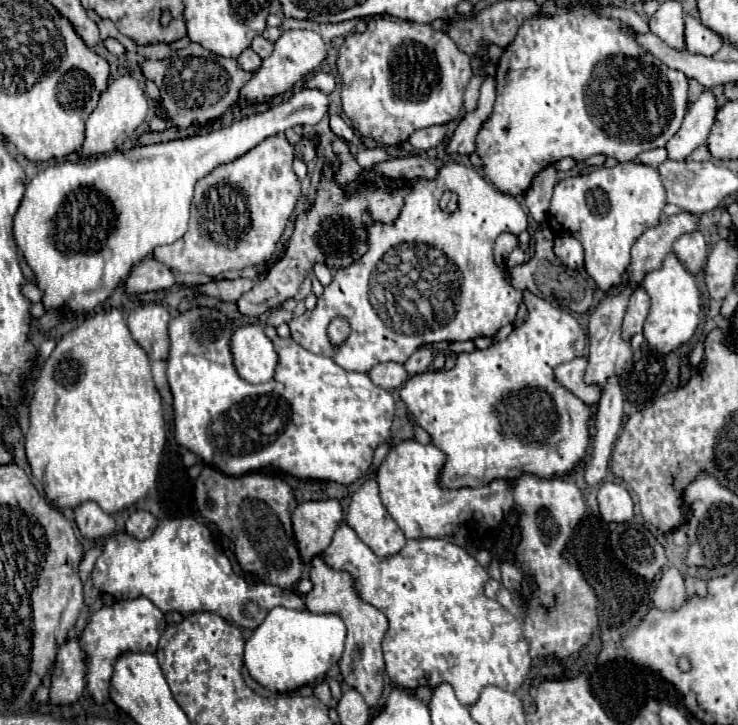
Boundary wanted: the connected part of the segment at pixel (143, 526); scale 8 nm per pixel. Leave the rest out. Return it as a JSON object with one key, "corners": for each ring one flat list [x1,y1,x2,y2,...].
{"corners":[[134,510,126,520,126,532,136,540,146,540,148,536,152,536,154,528,156,528,156,518,144,510]]}

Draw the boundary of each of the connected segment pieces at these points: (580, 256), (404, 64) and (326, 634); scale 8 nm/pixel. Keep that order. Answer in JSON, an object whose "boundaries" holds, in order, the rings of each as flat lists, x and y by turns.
{"boundaries":[[[574,236,554,238,554,254,568,268,578,270,584,266,584,250,582,250,582,244]],[[374,18,368,22,366,32,346,36,338,56,338,74,342,78,342,106,356,132,376,140,380,146,398,146,420,128,458,118,464,104,464,88,474,72,470,56,460,52,454,40,446,32,434,30,432,24]],[[274,608,266,616,266,620,256,628,256,632,252,632,252,636,246,640,244,664,250,676,270,692,294,690,304,684,312,684,316,678,322,678,340,660,344,652,344,638,346,638,346,626,342,618,336,614,312,614,310,610,296,612,288,608]]]}

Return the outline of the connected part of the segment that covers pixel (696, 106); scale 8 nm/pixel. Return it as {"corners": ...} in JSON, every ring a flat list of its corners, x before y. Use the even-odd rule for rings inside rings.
{"corners":[[706,90,686,112,684,122,680,126,680,130,676,132,676,136,672,136,672,140,668,140,666,144,666,152,668,152,668,160,676,160,682,162,686,160,698,146,706,144,708,132,712,128,712,120,716,116,716,96]]}

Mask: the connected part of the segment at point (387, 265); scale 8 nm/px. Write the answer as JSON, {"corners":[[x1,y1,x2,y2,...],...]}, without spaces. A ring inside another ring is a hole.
{"corners":[[446,162,434,180,418,178,408,184,414,190,408,194,398,220,392,224,372,224,368,228,368,252,356,264,334,274,312,312,294,316,290,322,292,338,298,344,314,354,332,356,344,370,370,372,370,368,380,362,404,364,424,344,474,340,478,336,490,338,502,326,514,322,522,302,522,292,508,282,506,272,492,256,492,244,502,232,520,234,526,230,528,222,520,204,510,194,490,186,478,170,460,162],[446,190,458,196,456,212,444,212,438,204],[336,316,344,316,352,328,340,348,334,348,326,336,326,326]]}

